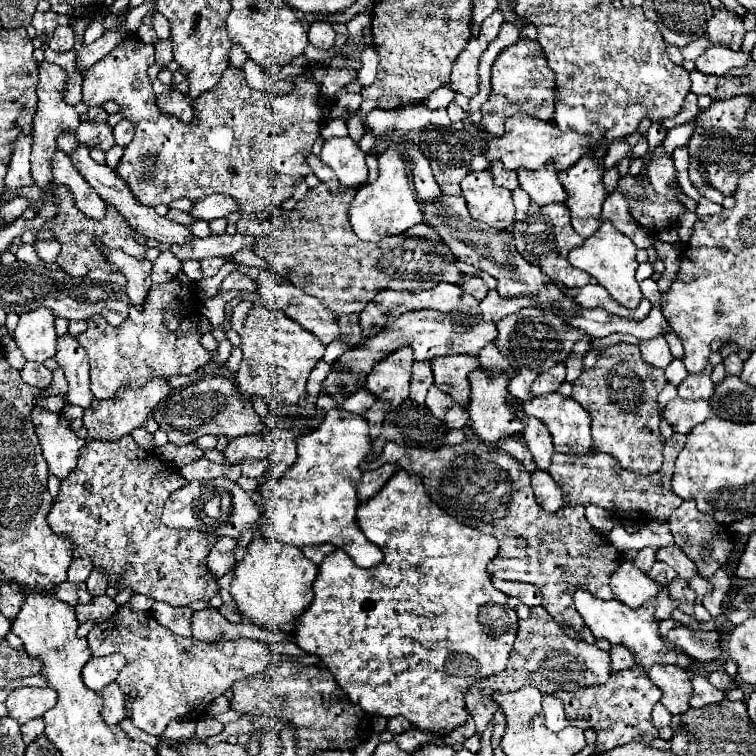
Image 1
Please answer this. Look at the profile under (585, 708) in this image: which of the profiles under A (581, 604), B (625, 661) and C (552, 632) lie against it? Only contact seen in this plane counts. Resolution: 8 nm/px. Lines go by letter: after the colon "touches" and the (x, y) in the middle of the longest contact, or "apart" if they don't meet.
A: touches (642, 668)
B: touches (624, 669)
C: touches (606, 681)

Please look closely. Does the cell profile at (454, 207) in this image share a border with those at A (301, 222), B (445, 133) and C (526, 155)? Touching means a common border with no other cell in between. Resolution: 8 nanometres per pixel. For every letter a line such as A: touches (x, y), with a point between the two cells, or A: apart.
A: touches (440, 238)
B: touches (452, 195)
C: apart

